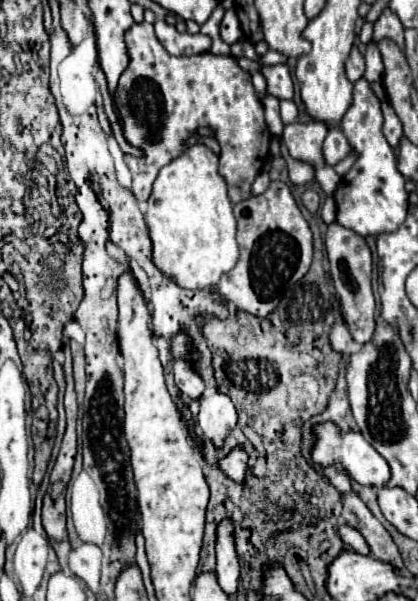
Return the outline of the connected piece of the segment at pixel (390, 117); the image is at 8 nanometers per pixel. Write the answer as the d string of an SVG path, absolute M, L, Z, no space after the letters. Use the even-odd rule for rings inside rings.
M390 101L382 103L382 113L384 113L384 135L392 147L398 147L402 137L402 123L394 113L394 109L390 107Z

